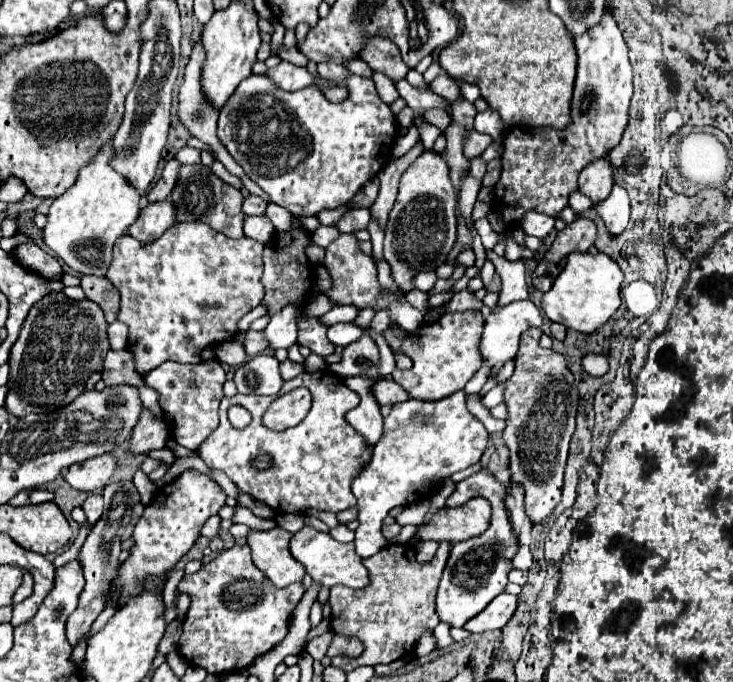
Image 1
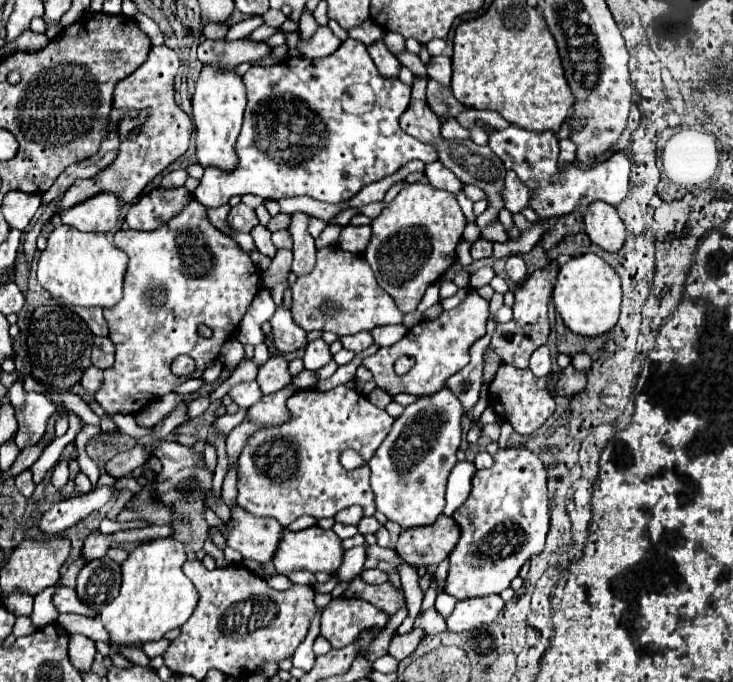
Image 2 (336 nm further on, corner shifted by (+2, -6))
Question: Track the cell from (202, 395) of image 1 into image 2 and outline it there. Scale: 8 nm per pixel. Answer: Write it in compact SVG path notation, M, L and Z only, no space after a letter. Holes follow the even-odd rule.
M179 356L175 362L173 362L173 372L177 374L177 376L189 376L193 370L195 370L195 362L191 360L191 358L187 358L187 356Z

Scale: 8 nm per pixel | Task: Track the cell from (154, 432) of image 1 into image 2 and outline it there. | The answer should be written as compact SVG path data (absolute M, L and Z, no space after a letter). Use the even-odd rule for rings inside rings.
M103 486L85 496L55 502L39 520L39 530L45 532L47 536L63 536L67 528L81 522L93 510L99 510L101 506L105 506L109 498L111 498L111 488Z

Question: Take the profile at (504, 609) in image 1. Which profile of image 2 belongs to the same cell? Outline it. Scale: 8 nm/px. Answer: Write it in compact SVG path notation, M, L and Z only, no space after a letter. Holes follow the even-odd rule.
M501 596L487 598L471 598L467 602L457 602L451 616L447 618L447 628L451 632L467 632L479 628L481 624L489 624L503 610L505 602Z

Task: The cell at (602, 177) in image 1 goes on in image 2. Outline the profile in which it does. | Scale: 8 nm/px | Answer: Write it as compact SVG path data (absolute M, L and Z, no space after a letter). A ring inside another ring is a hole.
M593 202L585 212L585 234L593 244L607 252L621 250L625 242L625 226L617 210L607 202Z

